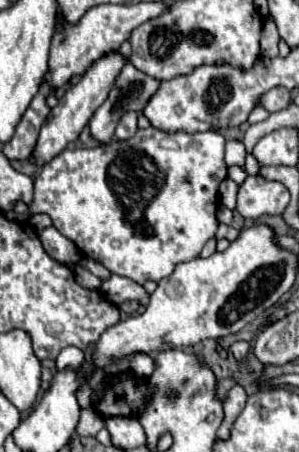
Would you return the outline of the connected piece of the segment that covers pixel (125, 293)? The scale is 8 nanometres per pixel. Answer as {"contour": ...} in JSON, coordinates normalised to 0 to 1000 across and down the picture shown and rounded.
{"contour":[[[371,604],[365,622],[344,622],[344,626],[338,626],[338,648],[344,648],[344,644],[351,644],[351,657],[358,657],[365,666],[378,666],[385,675],[418,670],[418,666],[438,666],[438,662],[472,666],[478,675],[498,670],[498,653],[485,648],[485,639],[478,639],[465,626],[452,626],[452,622],[431,617],[431,613],[385,608],[385,604]]]}

